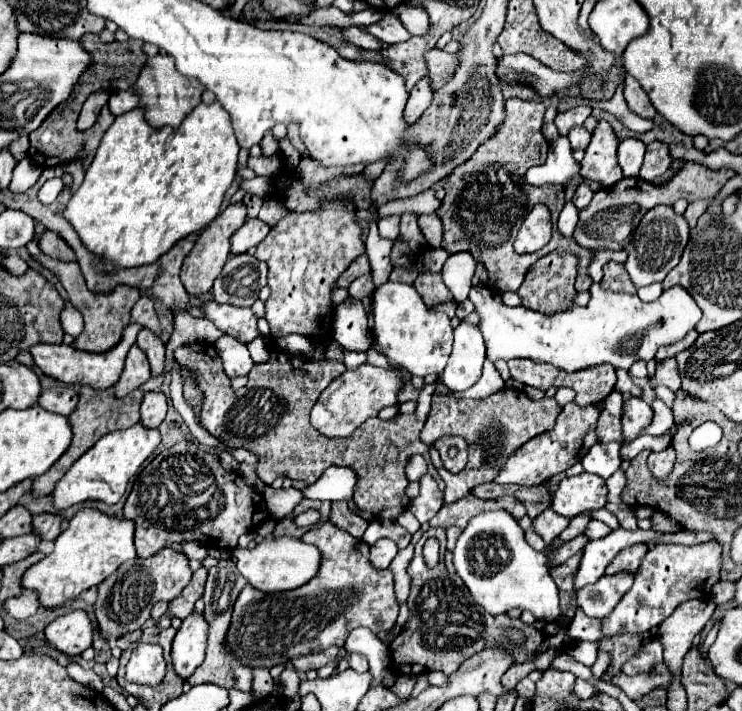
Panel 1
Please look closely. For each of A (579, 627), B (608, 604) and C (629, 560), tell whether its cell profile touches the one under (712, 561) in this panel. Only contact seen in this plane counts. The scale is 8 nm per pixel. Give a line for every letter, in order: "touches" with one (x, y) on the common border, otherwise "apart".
A: touches (601, 627)
B: touches (622, 596)
C: touches (642, 559)

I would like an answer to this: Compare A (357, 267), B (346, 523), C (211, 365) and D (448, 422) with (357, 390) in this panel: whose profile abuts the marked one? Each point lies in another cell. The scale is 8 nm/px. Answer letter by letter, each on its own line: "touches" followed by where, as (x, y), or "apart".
A: apart
B: apart
C: touches (314, 404)
D: apart

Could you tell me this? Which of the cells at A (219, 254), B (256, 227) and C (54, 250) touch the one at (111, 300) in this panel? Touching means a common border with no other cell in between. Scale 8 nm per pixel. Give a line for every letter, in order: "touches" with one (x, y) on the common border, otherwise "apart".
A: apart
B: apart
C: touches (58, 259)

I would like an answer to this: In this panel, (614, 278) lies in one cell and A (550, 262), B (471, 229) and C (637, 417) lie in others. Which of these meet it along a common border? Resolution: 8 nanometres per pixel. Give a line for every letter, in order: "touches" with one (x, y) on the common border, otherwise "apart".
A: apart
B: touches (604, 266)
C: apart

